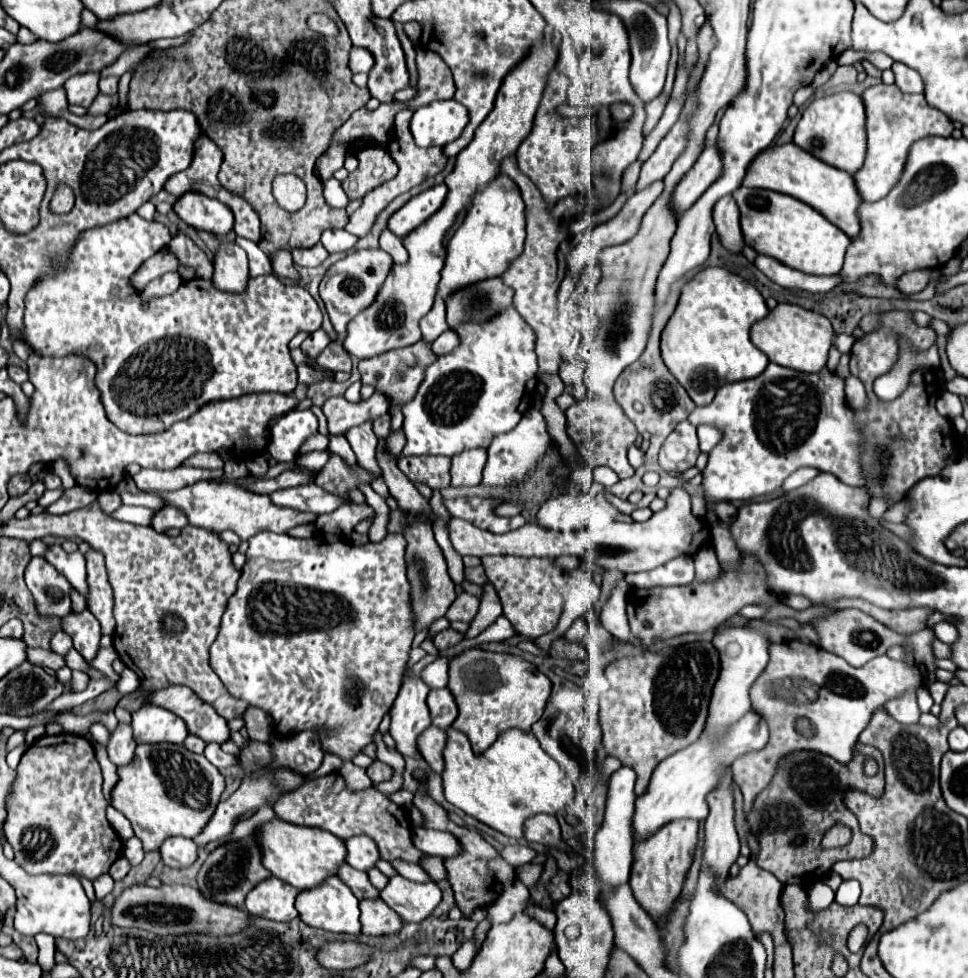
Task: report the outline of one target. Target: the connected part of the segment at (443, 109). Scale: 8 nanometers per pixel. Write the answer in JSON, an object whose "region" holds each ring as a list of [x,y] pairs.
{"region":[[[455,99],[433,101],[413,113],[411,133],[419,147],[443,147],[455,141],[467,123],[469,111]]]}

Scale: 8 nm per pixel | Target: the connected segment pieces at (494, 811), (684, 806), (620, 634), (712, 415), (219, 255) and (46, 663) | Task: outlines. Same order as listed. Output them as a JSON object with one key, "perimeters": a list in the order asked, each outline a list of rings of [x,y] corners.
{"perimeters":[[[[455,727],[447,729],[447,745],[443,749],[445,799],[477,821],[513,839],[523,837],[523,823],[529,815],[555,815],[573,799],[573,785],[565,779],[563,769],[541,749],[537,737],[529,731],[507,729],[481,755],[473,753],[469,739]]],[[[749,711],[723,737],[711,739],[707,735],[701,735],[693,745],[663,759],[651,775],[647,793],[643,793],[635,799],[635,813],[633,813],[633,839],[635,839],[635,843],[639,839],[651,837],[655,831],[659,831],[663,825],[667,825],[675,819],[695,819],[695,821],[705,819],[709,815],[705,795],[709,791],[713,791],[713,787],[717,787],[723,771],[727,767],[731,767],[731,763],[739,755],[765,747],[767,739],[769,739],[769,731],[765,727],[765,721],[755,711]]],[[[621,579],[617,583],[617,587],[611,591],[611,595],[605,601],[605,605],[601,607],[601,623],[617,639],[635,643],[635,639],[633,639],[633,635],[629,631],[629,625],[627,625],[627,615],[625,615],[625,603],[627,603],[625,595],[627,595],[627,589],[629,589],[627,581]]],[[[769,363],[759,377],[727,383],[717,391],[715,399],[709,405],[695,407],[687,421],[691,425],[699,425],[697,437],[701,443],[701,451],[709,453],[713,449],[709,453],[709,463],[703,469],[703,487],[707,493],[707,503],[749,501],[753,497],[773,493],[799,467],[815,467],[819,471],[829,471],[837,479],[853,487],[865,485],[859,459],[863,437],[857,429],[859,425],[855,421],[855,411],[845,403],[843,387],[845,379],[839,379],[837,373],[831,373],[827,367],[819,373],[801,373]]],[[[223,243],[215,251],[215,287],[241,293],[249,281],[247,253],[235,243]]],[[[27,647],[27,649],[25,649],[25,655],[27,655],[27,661],[33,663],[33,665],[37,665],[37,667],[49,667],[49,669],[55,669],[55,671],[57,671],[59,667],[65,665],[65,663],[63,663],[63,657],[57,655],[57,653],[53,653],[53,651]]]]}

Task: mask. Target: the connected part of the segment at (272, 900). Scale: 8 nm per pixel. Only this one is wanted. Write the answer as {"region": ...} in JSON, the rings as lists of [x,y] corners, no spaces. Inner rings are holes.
{"region":[[[277,877],[261,881],[245,899],[245,911],[255,917],[271,921],[291,921],[299,913],[295,909],[297,889],[289,883],[283,883]]]}

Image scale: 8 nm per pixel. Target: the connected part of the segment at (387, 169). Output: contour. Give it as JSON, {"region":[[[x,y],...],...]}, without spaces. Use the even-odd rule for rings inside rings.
{"region":[[[365,147],[357,153],[357,159],[359,167],[349,173],[345,181],[341,181],[343,191],[349,195],[349,199],[363,199],[367,191],[397,175],[397,165],[393,163],[393,159],[389,159],[389,153],[383,149]]]}

